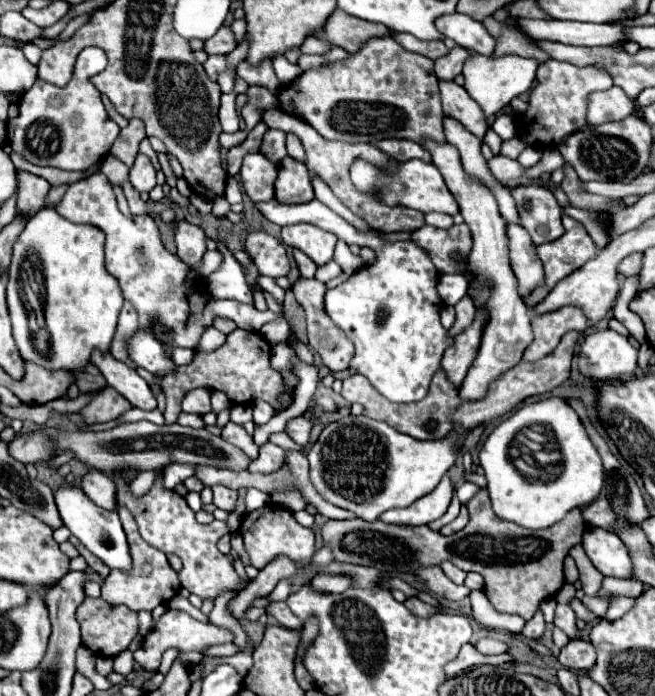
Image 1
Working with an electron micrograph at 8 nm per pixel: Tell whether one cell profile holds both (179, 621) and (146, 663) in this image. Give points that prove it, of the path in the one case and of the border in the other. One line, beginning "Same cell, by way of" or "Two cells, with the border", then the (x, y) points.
Same cell, by way of (163, 641)

